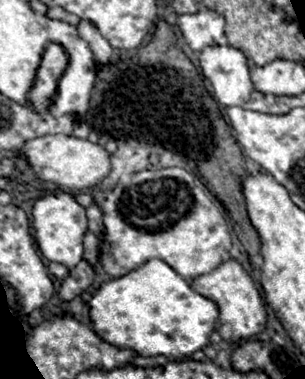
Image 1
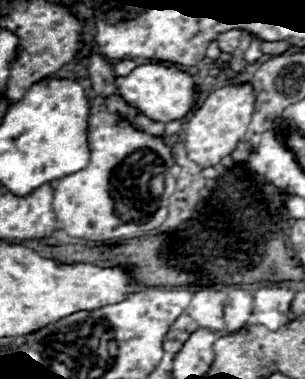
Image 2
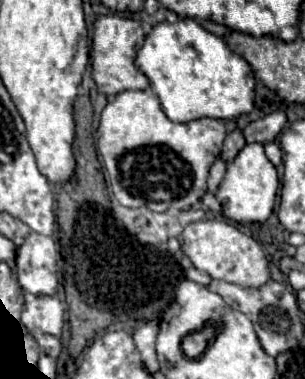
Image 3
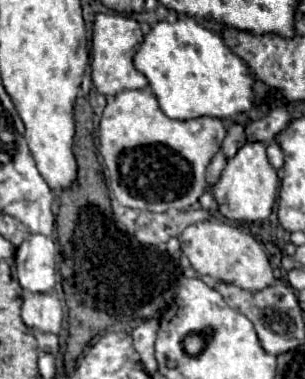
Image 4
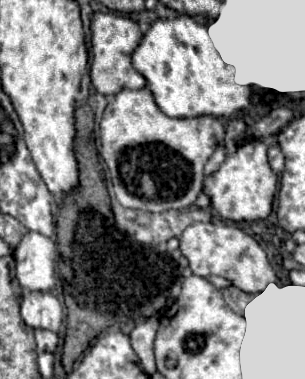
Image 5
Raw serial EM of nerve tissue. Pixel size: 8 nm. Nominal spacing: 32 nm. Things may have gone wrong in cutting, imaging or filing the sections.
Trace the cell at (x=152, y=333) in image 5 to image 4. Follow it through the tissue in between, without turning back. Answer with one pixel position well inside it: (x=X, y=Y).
(x=144, y=337)

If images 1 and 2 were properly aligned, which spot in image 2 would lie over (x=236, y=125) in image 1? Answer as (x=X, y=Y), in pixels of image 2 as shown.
(x=173, y=293)

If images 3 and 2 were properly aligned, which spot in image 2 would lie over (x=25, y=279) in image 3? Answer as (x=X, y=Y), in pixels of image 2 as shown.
(x=232, y=323)

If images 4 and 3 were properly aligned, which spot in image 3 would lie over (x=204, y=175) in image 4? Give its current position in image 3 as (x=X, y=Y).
(x=204, y=175)

